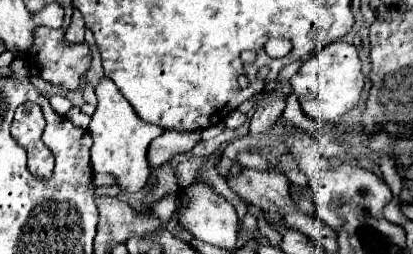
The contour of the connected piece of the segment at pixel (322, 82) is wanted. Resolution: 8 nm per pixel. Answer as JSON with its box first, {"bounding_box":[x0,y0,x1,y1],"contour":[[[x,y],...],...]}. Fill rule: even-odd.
{"bounding_box":[290,41,364,125],"contour":[[[336,41],[322,49],[318,49],[302,67],[298,73],[290,79],[292,91],[300,101],[302,111],[314,119],[318,125],[334,123],[344,113],[348,113],[356,103],[360,101],[360,93],[364,87],[364,75],[362,75],[362,63],[358,57],[358,49],[350,43]]]}

